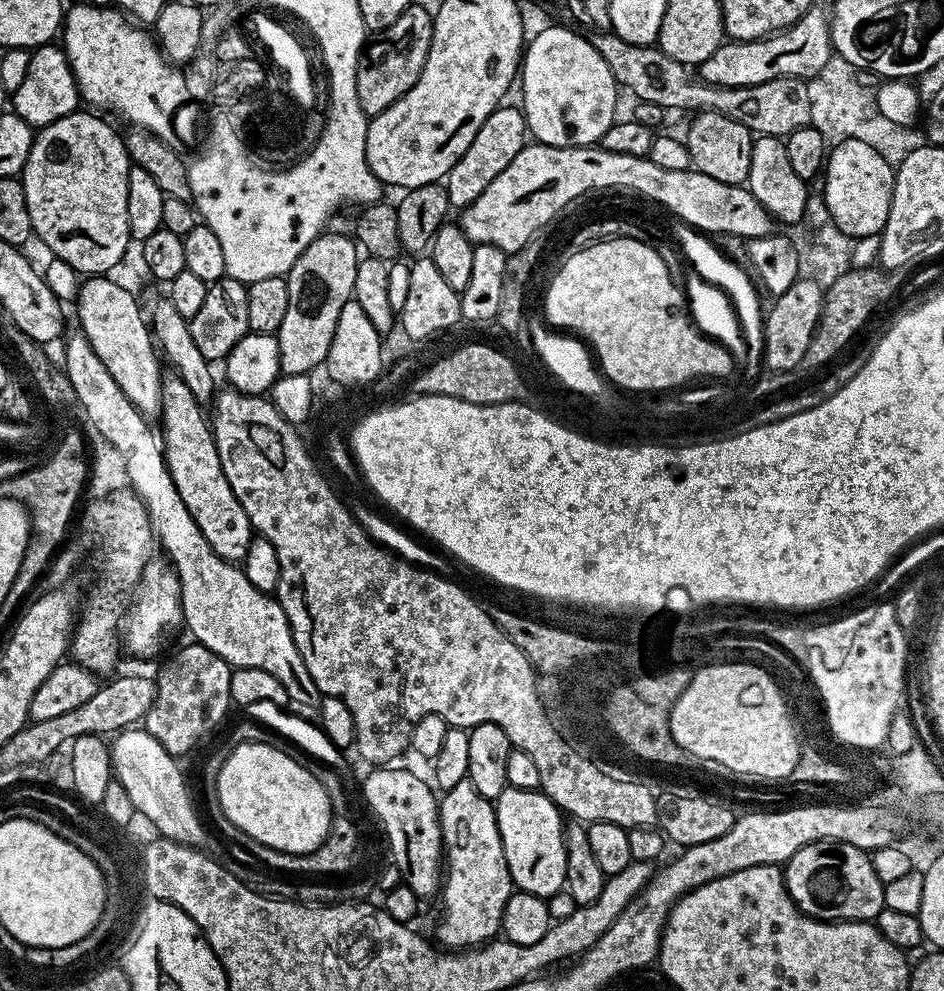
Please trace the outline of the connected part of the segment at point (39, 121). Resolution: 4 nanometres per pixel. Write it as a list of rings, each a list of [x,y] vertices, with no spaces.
[[[59,43],[41,44],[31,49],[30,66],[26,69],[26,78],[22,78],[22,86],[11,93],[11,111],[25,120],[33,130],[39,130],[58,122],[58,118],[66,118],[81,107],[80,91],[72,73],[67,54]]]

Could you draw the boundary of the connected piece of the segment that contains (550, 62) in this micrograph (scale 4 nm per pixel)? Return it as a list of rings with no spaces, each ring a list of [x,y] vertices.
[[[552,27],[526,44],[526,51],[522,57],[522,85],[522,111],[526,117],[527,131],[536,132],[537,141],[555,148],[589,147],[593,142],[599,141],[609,124],[617,119],[618,85],[614,74],[610,74],[606,62],[602,62],[600,55],[593,52],[591,43],[586,42],[585,37],[583,40],[582,37],[575,36],[568,28]]]

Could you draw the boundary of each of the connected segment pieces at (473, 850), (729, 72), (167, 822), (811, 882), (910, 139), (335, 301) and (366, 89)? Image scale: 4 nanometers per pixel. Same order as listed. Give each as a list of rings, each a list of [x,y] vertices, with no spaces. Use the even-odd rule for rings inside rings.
[[[468,780],[458,782],[458,786],[443,793],[438,803],[444,863],[442,887],[438,893],[440,925],[436,928],[435,939],[445,949],[468,950],[497,939],[502,929],[502,914],[514,885],[506,866],[506,854],[502,850],[495,803],[482,798]]]
[[[819,6],[807,8],[798,18],[795,24],[784,28],[781,32],[773,32],[765,36],[763,40],[729,40],[724,43],[706,58],[706,62],[698,65],[699,79],[705,80],[710,86],[726,86],[727,88],[741,88],[742,86],[758,86],[762,82],[770,82],[774,78],[794,78],[804,80],[808,76],[816,76],[828,64],[828,59],[833,59],[834,49],[832,46],[832,30],[830,27],[830,16]]]
[[[131,726],[115,733],[111,741],[112,771],[115,783],[121,784],[130,794],[137,813],[145,816],[161,837],[176,840],[179,844],[203,845],[204,828],[200,825],[200,816],[192,805],[192,796],[188,793],[188,784],[180,773],[177,757],[171,756],[166,749],[143,727]]]
[[[810,842],[810,846],[802,846],[788,859],[783,870],[790,898],[800,912],[815,920],[872,922],[885,908],[885,884],[874,874],[871,855],[858,846],[850,846],[850,842]]]
[[[856,80],[850,81],[844,92],[833,98],[832,104],[828,100],[814,98],[810,102],[810,114],[811,127],[817,128],[829,145],[835,146],[844,140],[866,142],[866,146],[874,146],[874,150],[878,150],[878,154],[882,154],[882,158],[886,158],[886,162],[893,166],[901,164],[906,154],[910,154],[922,144],[921,133],[915,127],[890,122],[890,118],[886,118],[886,114],[878,110],[873,85],[859,84]]]
[[[325,230],[302,250],[302,254],[288,271],[287,282],[290,290],[290,303],[282,318],[282,326],[274,333],[280,351],[280,370],[285,376],[307,376],[315,373],[315,368],[325,363],[330,350],[330,342],[334,342],[334,330],[338,326],[338,314],[342,314],[342,306],[353,299],[354,274],[361,262],[358,245],[351,235],[343,236],[340,232]]]
[[[414,2],[390,27],[384,29],[375,37],[376,40],[367,45],[360,53],[358,74],[358,102],[369,118],[382,114],[382,110],[389,108],[398,98],[406,94],[418,82],[422,70],[426,66],[426,58],[430,54],[432,41],[432,22],[434,16],[431,11]]]

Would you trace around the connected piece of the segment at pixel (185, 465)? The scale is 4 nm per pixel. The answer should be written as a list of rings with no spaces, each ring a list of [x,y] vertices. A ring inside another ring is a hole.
[[[180,375],[163,377],[162,394],[158,423],[164,427],[164,461],[168,463],[170,478],[174,478],[174,486],[178,486],[178,494],[182,494],[182,502],[186,502],[186,510],[190,510],[190,518],[198,522],[198,530],[202,530],[206,542],[210,542],[210,550],[224,560],[242,562],[246,550],[250,550],[254,529],[250,518],[246,518],[246,510],[242,510],[238,498],[234,498],[230,482],[226,482],[216,439],[206,416],[204,420],[205,409],[195,401],[190,387]]]

